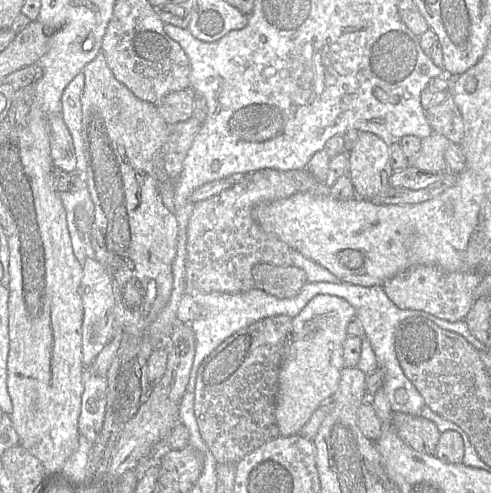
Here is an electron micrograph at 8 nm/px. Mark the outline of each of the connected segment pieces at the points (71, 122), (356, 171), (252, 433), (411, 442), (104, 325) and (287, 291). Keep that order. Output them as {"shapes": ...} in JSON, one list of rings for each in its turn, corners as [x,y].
{"shapes":[[[[81,71],[66,86],[66,88],[63,91],[61,101],[62,116],[73,139],[77,159],[77,172],[84,175],[85,180],[86,160],[84,156],[83,143],[81,137],[81,96],[84,89],[84,82],[84,73],[83,71]]],[[[359,132],[348,157],[349,176],[358,197],[372,200],[391,187],[389,144],[383,139],[370,132]]],[[[277,315],[267,317],[252,323],[229,336],[212,352],[210,352],[201,362],[197,371],[194,389],[194,413],[201,437],[218,463],[238,463],[246,455],[253,452],[263,444],[281,436],[276,421],[275,408],[279,386],[279,374],[285,354],[290,344],[291,333],[292,333],[292,318],[290,316]]],[[[395,412],[393,424],[398,436],[411,448],[434,454],[441,433],[433,421],[421,415]]],[[[95,257],[86,258],[82,268],[83,277],[80,287],[83,302],[82,354],[83,364],[88,367],[114,334],[116,300],[112,280],[105,267]]],[[[256,264],[252,269],[255,288],[278,298],[293,298],[306,284],[306,273],[295,265]]]]}

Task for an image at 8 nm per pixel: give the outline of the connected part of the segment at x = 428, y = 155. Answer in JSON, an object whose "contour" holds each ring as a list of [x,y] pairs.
{"contour":[[[432,132],[428,137],[421,139],[419,153],[409,161],[409,165],[424,172],[444,172],[447,170],[445,151],[450,141],[444,135]]]}

